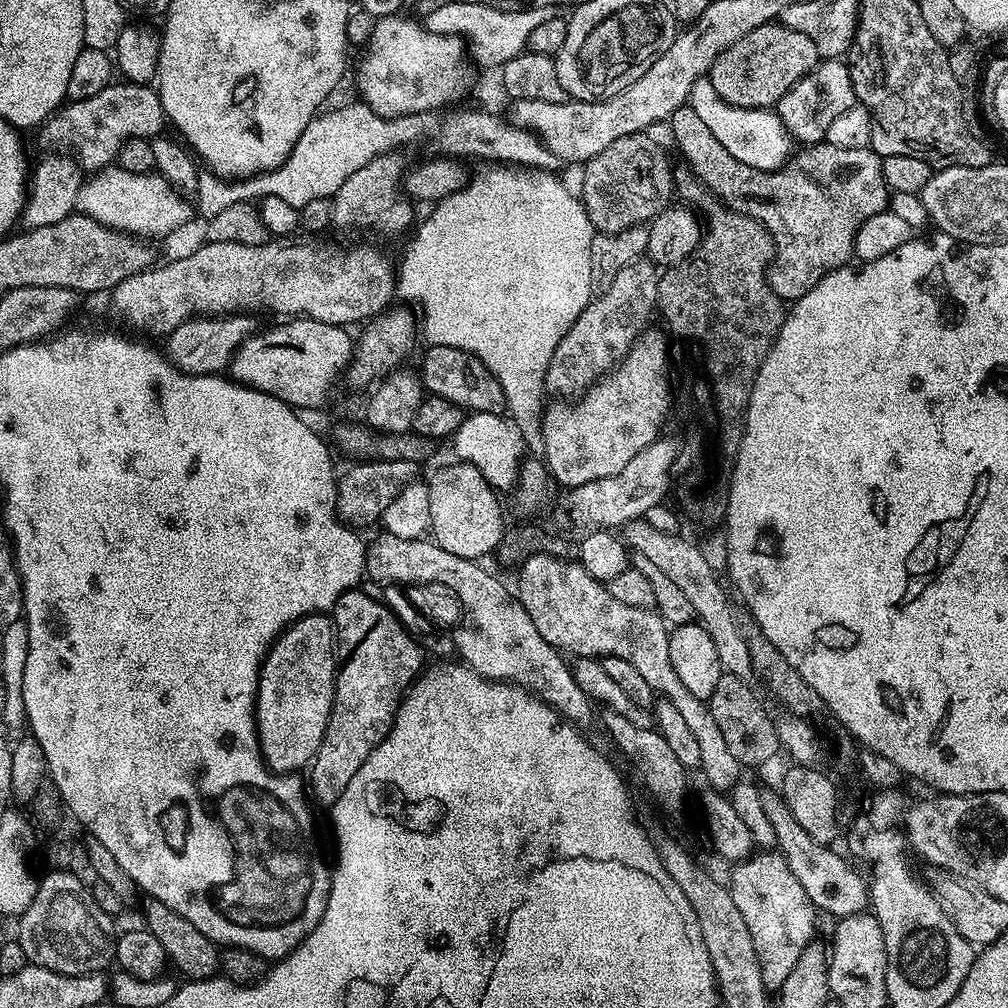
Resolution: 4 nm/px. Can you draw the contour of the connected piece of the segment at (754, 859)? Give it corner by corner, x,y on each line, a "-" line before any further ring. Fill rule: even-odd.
779,850
757,851
755,854
749,856
747,860
739,861
739,863
737,863
735,865
735,867
733,867
733,868
736,868
736,869
733,870
732,877
730,877
730,878
727,877
726,883
727,883
728,889
730,890
730,894
734,898
735,904
738,906
738,910
740,911
740,913
742,913
742,919
746,921
746,926
748,929
750,929
750,938
754,938
754,946
758,950
758,962
762,966
762,978
764,979
764,985
766,985
766,987
769,988
770,990
779,990
779,988
782,986
782,984
784,982
786,982
786,977
789,976
790,970
794,970
794,965
798,962
798,958
802,958
802,954
804,953
804,947
806,947
807,944
813,943
814,936
812,936
812,931
814,931
816,928
816,916
818,917
818,910
816,909
815,906
812,905
812,903
810,902
810,898
806,898
806,890
802,890
802,886
801,886
801,884
799,884
798,878
794,878
793,872
790,871
790,866
786,866
786,858
782,858
782,854
779,852
-
791,900
792,900
792,908
794,911
796,911
796,913
794,913
793,916
792,916
791,910
787,908
787,904
790,903

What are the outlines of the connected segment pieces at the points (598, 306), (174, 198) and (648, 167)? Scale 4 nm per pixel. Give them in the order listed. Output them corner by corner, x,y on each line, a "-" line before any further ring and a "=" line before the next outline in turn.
641,258
630,262
622,270
619,270
618,274
614,277
608,289
604,290
600,295
595,297
595,300
588,305
586,310
582,312
575,320
574,324
570,326
570,330
562,336
561,342
558,342
558,346
555,347
554,354
551,355
550,364
547,367
547,374
545,376
545,389
551,394
558,394
560,396
572,396
568,398
576,398
583,395
586,391
589,391
600,379
607,377
609,373
613,371
623,361
624,357
628,355
629,350
634,346
634,342
638,339
643,332
649,327
648,319
651,318
652,312
657,311
658,305
656,299
658,298
658,286
660,285
660,277
662,275
661,269
656,266
648,258
=
109,166
107,168
101,168
98,172
93,172
91,175
87,177
83,181
80,189
77,194
77,202
76,208
79,209
83,215
89,216
90,218
94,218
98,222
102,222
102,226
106,226
107,228
113,228
114,230
118,230
119,232
126,232
130,236
139,236
141,238
153,238
152,236
168,236
171,232
176,232
180,227
183,226
184,223
188,220
188,208
190,212
190,204
188,204
183,195
177,192
175,188
173,188
172,183
163,176
157,174
155,171
143,172
142,174
130,174
130,170
122,170
118,166
=
648,132
626,134
626,138
618,138
610,142
610,146
602,150
602,154
594,154
594,158
584,161
582,171
584,171
582,206
588,215
589,225
597,233
621,232
647,225
673,203
672,164
668,161
667,154
656,145
655,138

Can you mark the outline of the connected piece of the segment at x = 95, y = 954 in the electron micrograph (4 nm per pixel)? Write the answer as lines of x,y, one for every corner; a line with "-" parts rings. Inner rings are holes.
52,870
49,873
39,881
33,901
18,920
18,941
25,951
27,963
71,976
104,972
116,954
113,917
100,908
97,897
88,893
87,886
72,870

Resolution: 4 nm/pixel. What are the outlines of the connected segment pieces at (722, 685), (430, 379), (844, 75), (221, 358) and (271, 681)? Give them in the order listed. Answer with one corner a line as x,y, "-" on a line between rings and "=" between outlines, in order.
721,673
718,686
708,701
714,720
721,727
722,738
730,752
738,758
743,767
762,766
777,753
781,753
780,739
776,732
775,719
769,716
765,706
741,676
=
433,344
425,349
420,368
418,367
418,375
425,393
446,398
446,402
454,402
469,413
500,414
505,411
504,394
498,378
490,374
488,367
477,356
458,350
454,346
=
824,58
801,80
794,82
794,86
790,86
788,93
774,105
774,111
792,133
793,141
800,143
801,140
801,145
811,146
821,143
834,118
838,118
838,114
843,114
845,110
850,110
850,106
856,103
858,101
850,82
847,63
840,58
=
201,314
182,322
166,337
167,359
179,372
187,376
211,376
220,374
231,365
232,356
253,332
258,324
251,320
248,314
=
328,614
298,618
277,636
268,649
268,655
260,666
256,687
256,737
260,743
260,757
271,771
277,774
296,774
301,771
299,768
307,769
311,765
318,746
322,746
322,738
330,722
337,667
338,649
334,643
332,618

